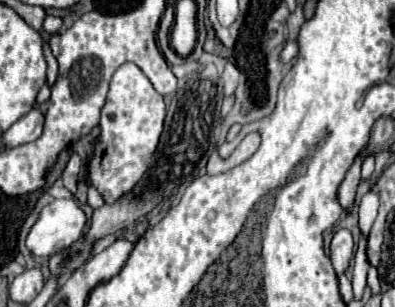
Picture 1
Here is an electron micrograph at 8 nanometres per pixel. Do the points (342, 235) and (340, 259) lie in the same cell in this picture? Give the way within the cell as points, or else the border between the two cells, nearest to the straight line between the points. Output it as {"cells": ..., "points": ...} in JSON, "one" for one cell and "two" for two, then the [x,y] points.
{"cells":"one","points":[[349,242]]}

